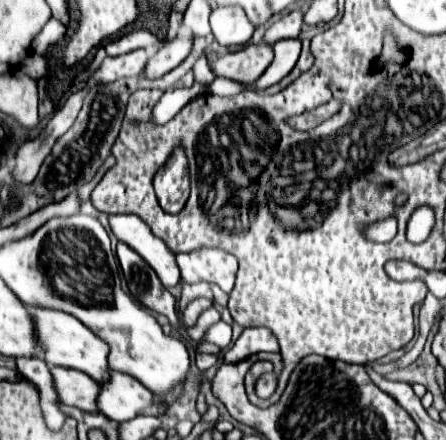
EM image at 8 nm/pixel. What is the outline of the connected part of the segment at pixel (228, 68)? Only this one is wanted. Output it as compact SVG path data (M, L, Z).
M261 42L261 44L249 44L239 52L217 56L211 62L211 70L215 76L251 84L265 72L265 68L271 62L273 62L273 46Z

